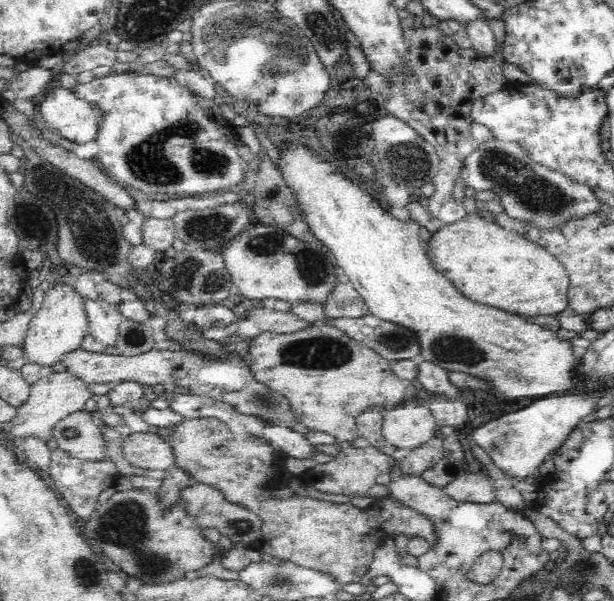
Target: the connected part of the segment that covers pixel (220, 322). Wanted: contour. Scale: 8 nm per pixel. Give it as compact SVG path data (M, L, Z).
M225 304L202 305L197 308L188 308L183 312L177 312L178 318L187 324L195 324L202 329L224 328L228 324L237 321L232 309Z

